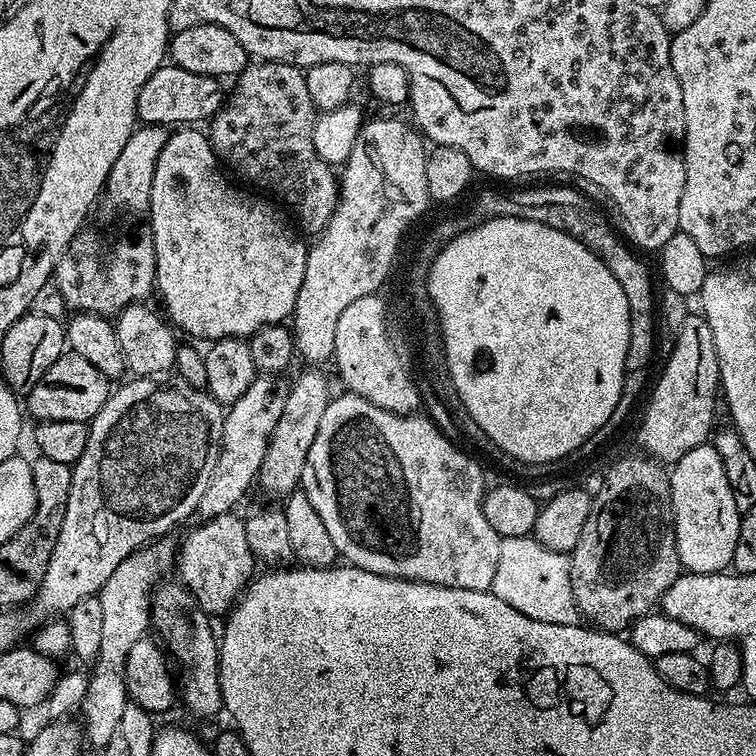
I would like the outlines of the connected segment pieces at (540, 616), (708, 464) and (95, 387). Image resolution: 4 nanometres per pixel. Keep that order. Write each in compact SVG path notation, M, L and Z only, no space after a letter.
M531 535L527 536L505 536L501 539L498 550L498 571L494 573L494 582L491 591L502 602L514 606L526 618L534 618L538 622L554 622L558 626L570 626L581 623L582 617L578 606L574 602L574 590L570 586L569 557L562 552L546 550Z
M711 443L703 444L702 446L698 446L694 450L690 450L690 454L682 454L682 458L677 460L675 464L671 465L670 468L670 494L672 495L672 528L676 532L676 553L678 554L678 558L680 559L680 567L681 569L687 570L689 572L723 572L725 569L729 567L732 563L732 559L734 558L734 546L738 546L738 534L740 533L740 521L742 519L742 514L738 510L738 506L734 506L734 494L730 490L730 482L726 482L726 469L722 466L722 458L718 458L718 450Z
M64 351L42 374L42 378L26 394L26 412L33 421L65 420L66 422L90 422L108 401L110 380L103 376L98 366L90 366L82 354Z

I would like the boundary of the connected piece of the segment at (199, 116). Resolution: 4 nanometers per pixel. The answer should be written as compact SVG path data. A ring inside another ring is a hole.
M165 62L146 80L146 86L138 94L136 119L141 125L159 124L161 126L196 126L199 120L211 121L212 117L226 103L226 88L215 76L190 74L177 64Z

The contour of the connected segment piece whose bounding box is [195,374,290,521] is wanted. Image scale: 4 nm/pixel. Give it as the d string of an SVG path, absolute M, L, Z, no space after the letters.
M276 374L257 375L255 382L238 398L238 402L227 405L218 462L214 466L214 474L210 474L210 482L206 486L206 494L202 494L202 502L198 502L195 515L201 521L221 516L236 510L240 499L257 483L260 467L266 458L268 436L278 426L278 418L282 418L282 409L286 406L289 381Z

